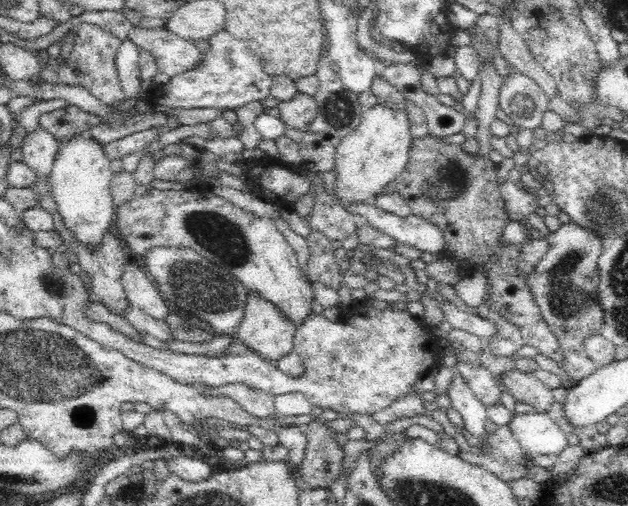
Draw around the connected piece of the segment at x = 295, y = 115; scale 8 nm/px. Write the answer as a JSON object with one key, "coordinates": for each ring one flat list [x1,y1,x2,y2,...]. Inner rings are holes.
{"coordinates":[[296,93,292,100,279,101,280,121,302,132,306,132,317,115,317,104,314,97,307,94]]}

